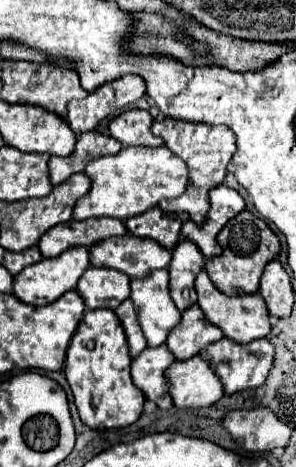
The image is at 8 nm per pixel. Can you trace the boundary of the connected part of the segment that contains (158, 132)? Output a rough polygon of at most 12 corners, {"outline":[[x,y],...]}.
{"outline":[[153,122],[151,132],[189,166],[185,194],[161,210],[201,226],[209,190],[235,154],[227,126]]}

